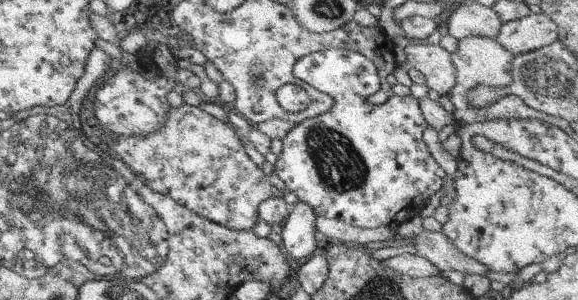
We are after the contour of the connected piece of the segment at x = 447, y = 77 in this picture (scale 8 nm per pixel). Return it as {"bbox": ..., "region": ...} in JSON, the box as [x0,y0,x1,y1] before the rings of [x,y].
{"bbox":[403,42,455,94],"region":[[[409,42],[403,48],[403,54],[407,64],[423,74],[429,89],[445,94],[455,84],[455,68],[450,54],[439,45]]]}

